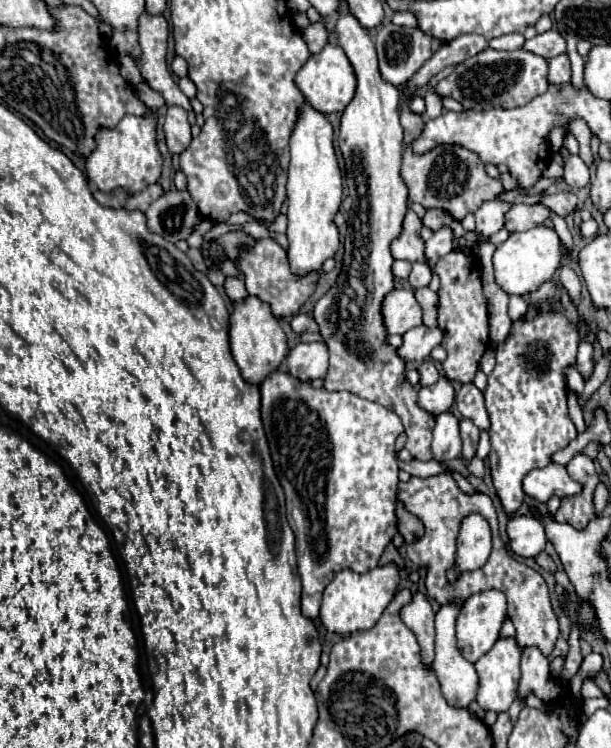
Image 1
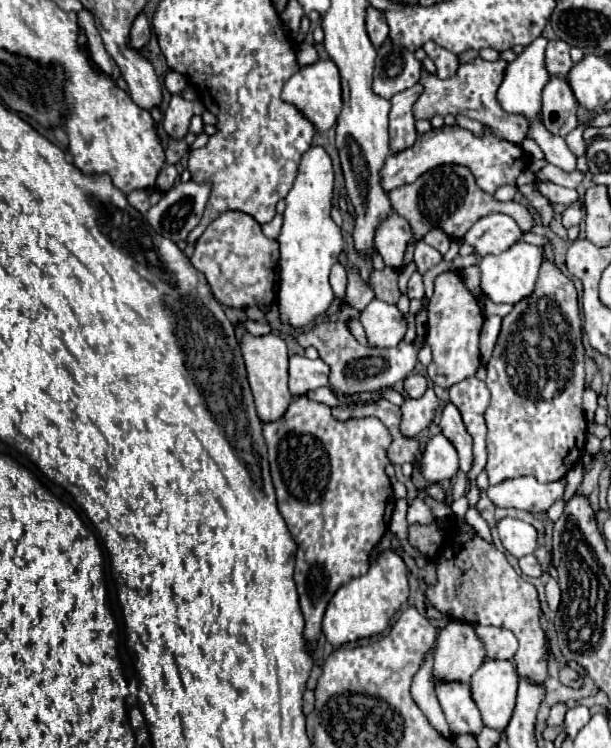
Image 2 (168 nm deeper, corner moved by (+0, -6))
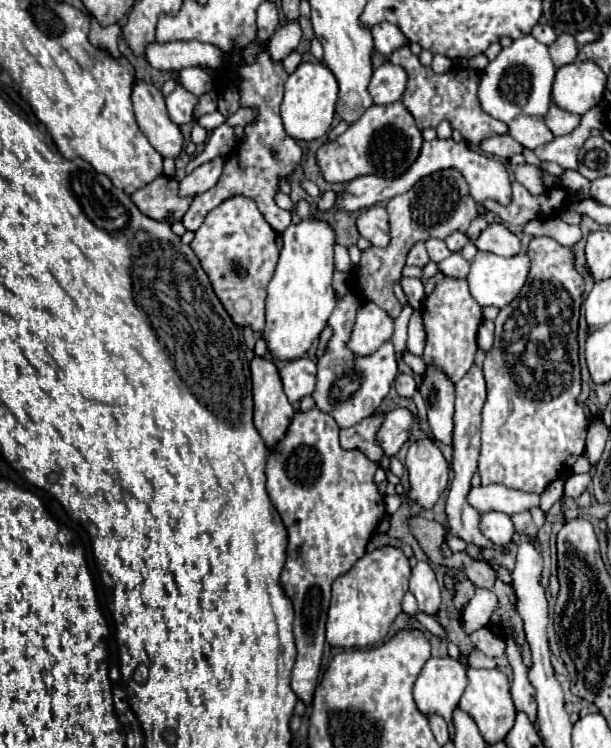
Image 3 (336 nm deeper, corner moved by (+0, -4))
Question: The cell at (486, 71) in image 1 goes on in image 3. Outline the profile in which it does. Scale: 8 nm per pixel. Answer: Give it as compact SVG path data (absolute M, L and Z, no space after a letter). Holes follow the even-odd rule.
M401 47L391 57L387 57L387 61L393 65L401 65L407 71L407 89L405 89L401 101L415 117L417 127L421 131L427 127L437 129L437 125L441 121L449 121L451 127L457 129L473 149L479 149L483 139L507 133L507 129L505 129L505 125L501 125L501 121L489 117L487 113L481 113L481 107L477 105L477 81L479 81L477 71L451 69L449 73L437 75L437 73L433 73L431 67L421 65L419 59L409 51L409 47Z

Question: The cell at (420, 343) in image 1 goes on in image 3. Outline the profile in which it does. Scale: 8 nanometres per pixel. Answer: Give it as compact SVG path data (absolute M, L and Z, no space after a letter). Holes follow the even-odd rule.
M353 293L337 297L335 311L329 319L333 337L329 341L327 353L317 361L317 385L311 395L319 411L331 415L341 429L353 427L365 417L373 415L379 409L383 397L389 393L397 375L397 357L391 341L383 343L381 349L369 357L353 357L353 353L349 353L345 343L349 341L349 333L353 331L357 309L359 309L359 301Z

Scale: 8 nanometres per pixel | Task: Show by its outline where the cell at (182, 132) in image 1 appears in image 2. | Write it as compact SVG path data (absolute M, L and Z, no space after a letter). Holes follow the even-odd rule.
M173 95L171 103L163 115L163 129L169 133L171 139L181 141L189 131L189 119L193 115L201 115L205 111L199 99L185 101L181 95Z

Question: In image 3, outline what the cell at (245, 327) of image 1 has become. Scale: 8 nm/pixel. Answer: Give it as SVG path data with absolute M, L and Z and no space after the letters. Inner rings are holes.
M255 357L251 361L251 379L253 379L253 425L259 431L259 435L263 437L265 445L269 449L273 449L277 445L277 441L281 441L285 437L287 427L295 415L295 409L281 389L281 377L279 377L279 371L273 361Z

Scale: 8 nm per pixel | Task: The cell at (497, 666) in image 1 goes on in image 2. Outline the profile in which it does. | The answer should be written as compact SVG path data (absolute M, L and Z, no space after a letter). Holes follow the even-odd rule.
M487 659L471 677L471 691L473 701L477 703L483 723L491 729L505 729L517 695L519 675L511 661L501 659Z

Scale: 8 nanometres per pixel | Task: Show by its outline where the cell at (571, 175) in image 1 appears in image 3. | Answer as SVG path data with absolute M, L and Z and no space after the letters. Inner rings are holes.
M525 35L515 39L509 47L503 47L501 53L489 61L481 71L481 81L477 89L481 109L507 125L507 133L527 149L535 149L553 141L545 125L545 113L551 105L551 85L555 79L555 65L549 57L549 51L543 43Z

